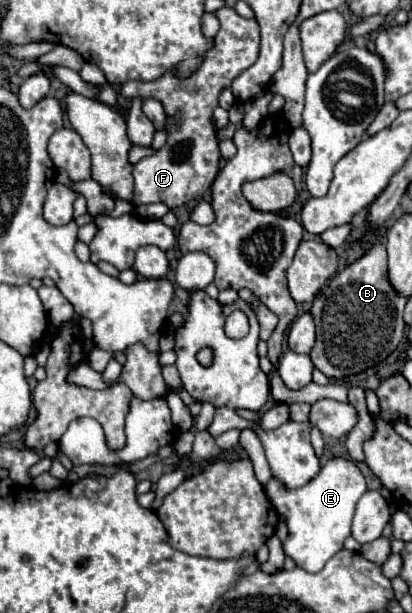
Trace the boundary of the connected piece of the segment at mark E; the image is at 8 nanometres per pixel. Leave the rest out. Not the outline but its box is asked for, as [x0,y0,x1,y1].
[265,458,367,572]

